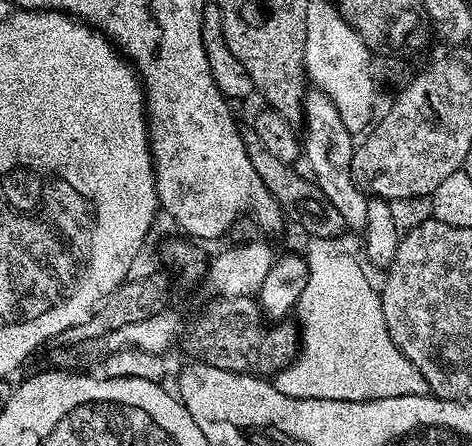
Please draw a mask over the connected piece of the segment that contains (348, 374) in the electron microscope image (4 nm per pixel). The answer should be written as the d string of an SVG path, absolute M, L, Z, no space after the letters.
M320 238L308 243L307 279L293 311L301 327L299 349L291 363L274 375L277 392L301 400L350 402L427 394L425 376L393 344L385 328L381 294L371 287L363 271L364 263L359 263L339 238Z

